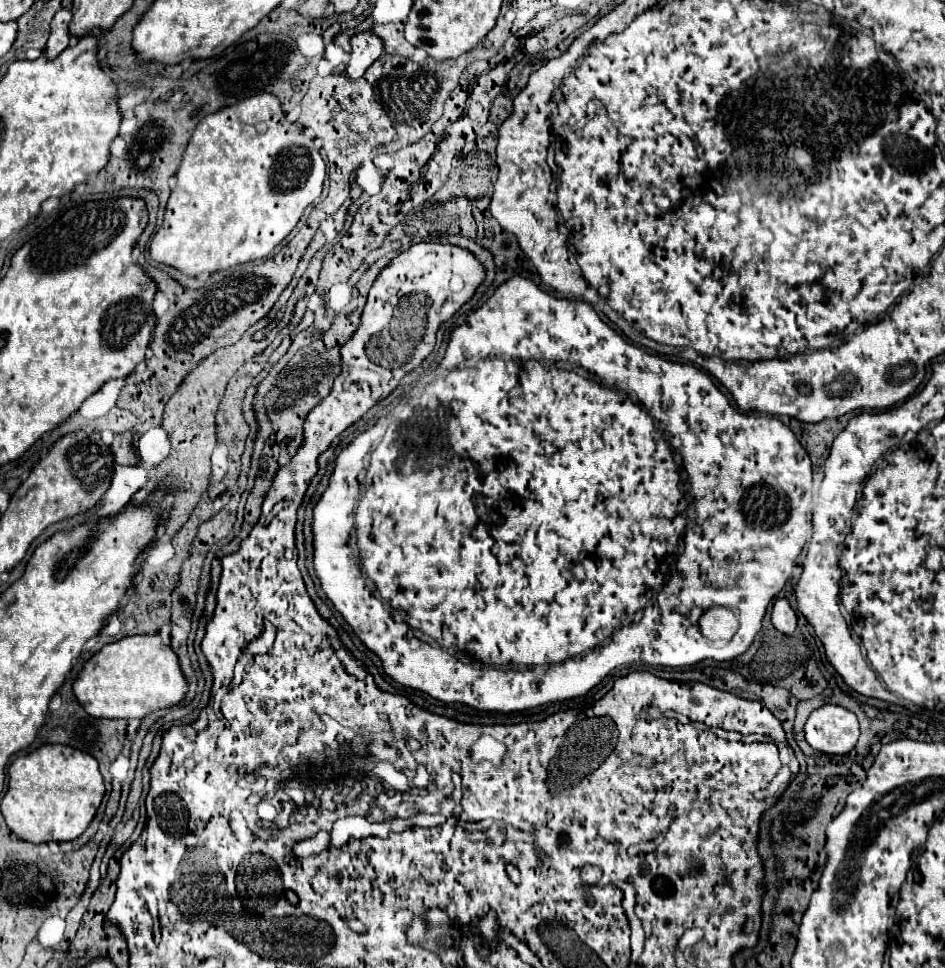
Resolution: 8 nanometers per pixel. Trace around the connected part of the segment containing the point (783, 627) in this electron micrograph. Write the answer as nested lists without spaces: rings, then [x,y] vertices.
[[[789,600],[775,602],[771,612],[771,622],[783,634],[791,634],[797,628],[797,612],[791,608]]]

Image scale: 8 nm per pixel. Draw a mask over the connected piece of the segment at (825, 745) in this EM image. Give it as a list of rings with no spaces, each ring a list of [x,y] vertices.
[[[821,706],[811,712],[805,724],[805,740],[823,754],[849,754],[859,740],[857,716],[843,706]]]

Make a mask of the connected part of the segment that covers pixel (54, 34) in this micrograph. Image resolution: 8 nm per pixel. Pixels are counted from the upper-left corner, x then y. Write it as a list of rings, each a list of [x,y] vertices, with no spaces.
[[[61,8],[51,22],[51,36],[45,48],[47,58],[57,58],[67,46],[69,46],[69,22],[71,22],[71,10]]]

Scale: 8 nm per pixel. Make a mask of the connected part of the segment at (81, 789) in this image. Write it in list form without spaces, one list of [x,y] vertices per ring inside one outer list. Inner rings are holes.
[[[45,744],[9,766],[9,784],[1,800],[1,814],[11,832],[27,842],[77,840],[91,824],[105,796],[97,760],[83,750],[65,744]]]

